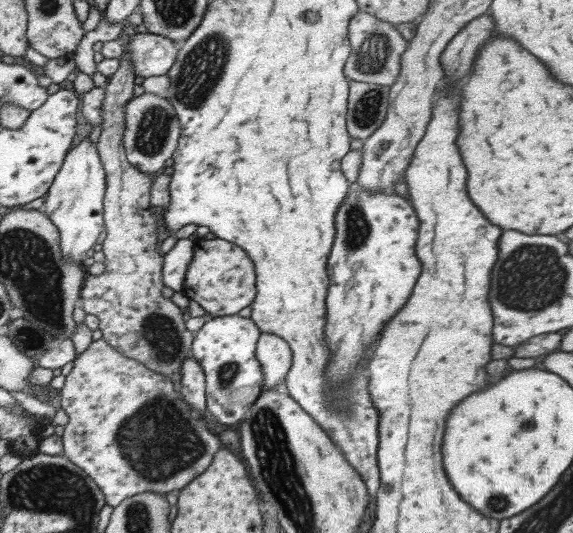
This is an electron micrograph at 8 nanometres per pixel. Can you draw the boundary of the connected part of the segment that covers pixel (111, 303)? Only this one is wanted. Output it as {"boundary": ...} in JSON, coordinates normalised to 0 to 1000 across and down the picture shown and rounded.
{"boundary":[[[216,38],[209,43],[213,62],[206,77],[213,81],[213,101],[206,118],[202,135],[187,150],[182,165],[182,182],[176,197],[176,251],[166,268],[173,296],[178,304],[178,317],[183,325],[183,360],[180,362],[178,407],[182,433],[185,443],[176,456],[176,469],[182,475],[183,507],[171,518],[148,514],[145,533],[140,540],[136,568],[150,589],[166,591],[171,597],[171,617],[178,629],[176,634],[192,651],[206,657],[216,670],[225,670],[253,685],[260,696],[277,700],[279,704],[295,705],[305,696],[314,696],[318,679],[333,666],[333,640],[337,623],[321,615],[323,591],[293,559],[279,552],[284,531],[281,525],[281,497],[284,480],[281,473],[272,471],[276,445],[272,433],[276,426],[276,407],[269,407],[265,385],[260,379],[260,351],[264,345],[262,332],[257,325],[246,323],[230,313],[218,296],[211,251],[218,240],[218,223],[215,221],[215,205],[230,180],[230,163],[234,163],[234,135],[227,124],[225,96],[222,81],[236,64],[232,49]]]}

